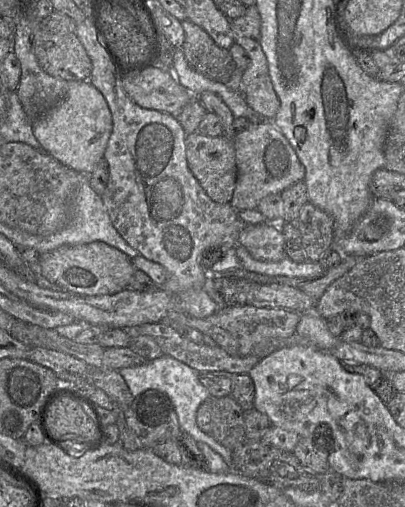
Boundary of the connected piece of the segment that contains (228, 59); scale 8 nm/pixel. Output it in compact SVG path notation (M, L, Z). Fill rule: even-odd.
M188 19L181 24L185 33L181 50L189 66L209 79L226 84L237 68L229 50L217 46L204 29Z

